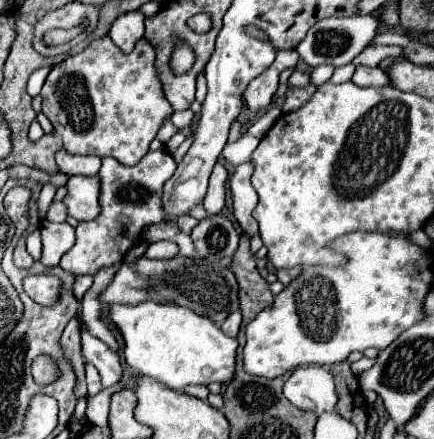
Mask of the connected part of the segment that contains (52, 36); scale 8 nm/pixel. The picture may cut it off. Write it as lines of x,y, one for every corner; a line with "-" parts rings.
83,24
69,30
51,29
47,31
46,34
44,35
43,42
49,46
61,45
75,38
83,30
84,30

